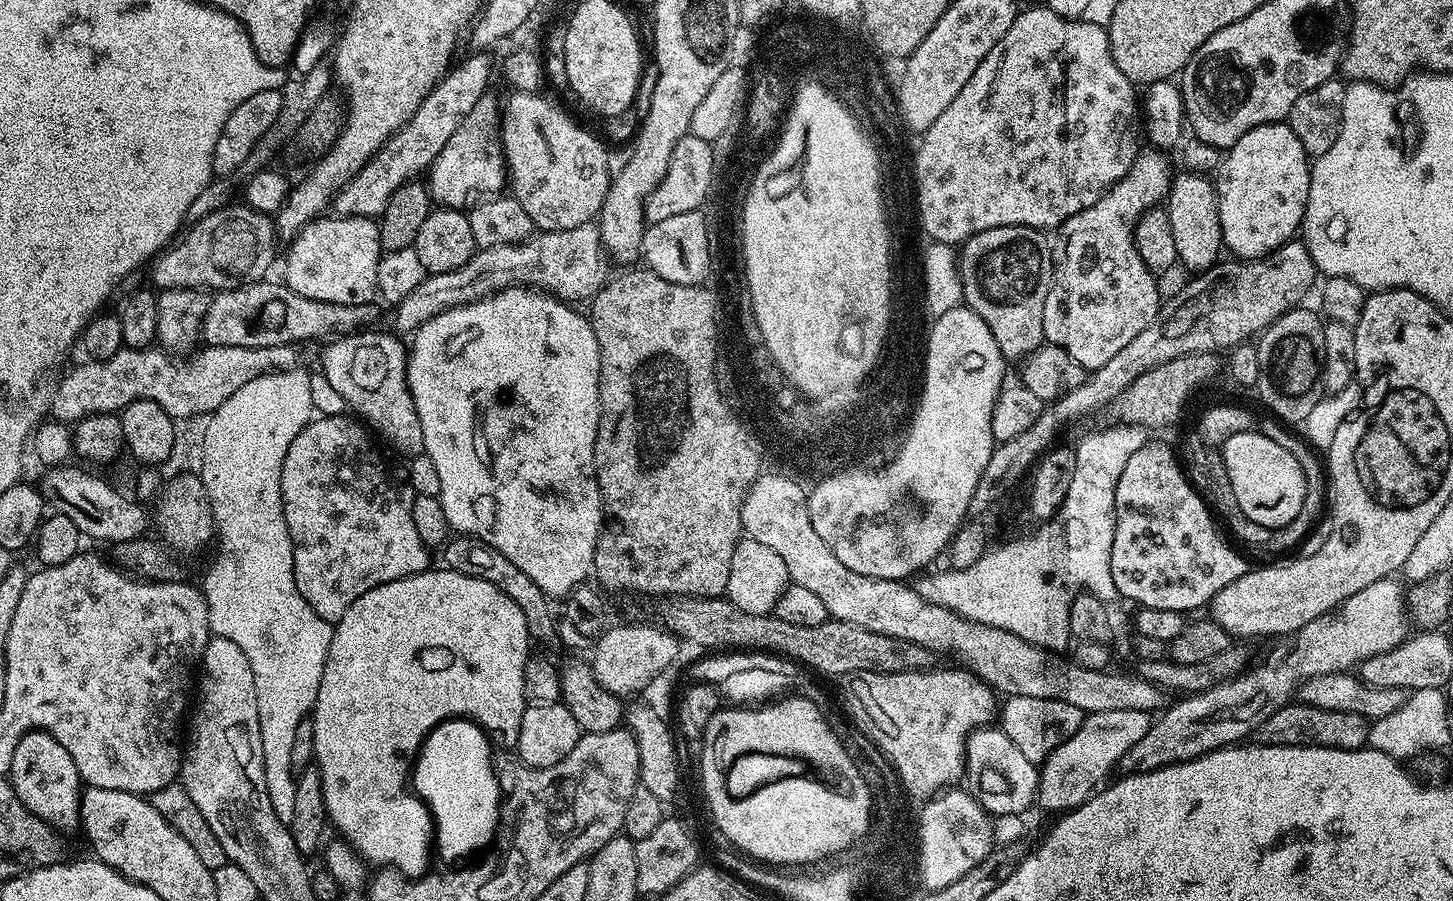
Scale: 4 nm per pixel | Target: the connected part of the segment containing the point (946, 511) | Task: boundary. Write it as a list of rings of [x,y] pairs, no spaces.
[[[957,306],[934,320],[926,338],[932,342],[932,353],[928,356],[925,407],[918,416],[917,428],[898,465],[882,478],[880,484],[857,476],[821,479],[806,496],[810,522],[814,530],[818,530],[818,538],[830,546],[842,566],[863,576],[905,581],[908,576],[915,577],[921,570],[927,569],[927,564],[943,548],[945,551],[951,545],[952,537],[969,515],[970,498],[978,486],[978,478],[982,478],[982,470],[986,470],[986,462],[990,462],[994,447],[992,411],[1000,389],[1006,384],[1006,361],[998,350],[998,342],[994,342],[994,334],[990,334],[990,326],[986,326],[986,322],[978,318],[971,308]]]

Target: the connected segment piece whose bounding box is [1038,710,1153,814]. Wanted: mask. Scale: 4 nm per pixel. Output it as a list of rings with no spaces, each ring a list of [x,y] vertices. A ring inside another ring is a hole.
[[[1106,710],[1105,712],[1087,713],[1082,726],[1078,726],[1076,733],[1070,738],[1066,738],[1066,742],[1062,742],[1062,746],[1054,749],[1044,763],[1039,765],[1039,807],[1049,808],[1050,811],[1056,812],[1055,814],[1063,814],[1077,808],[1079,804],[1083,804],[1089,796],[1097,791],[1098,785],[1101,783],[1099,780],[1107,774],[1111,767],[1114,768],[1119,763],[1126,750],[1130,750],[1130,746],[1134,746],[1145,736],[1146,730],[1150,730],[1152,722],[1153,717],[1142,710]]]

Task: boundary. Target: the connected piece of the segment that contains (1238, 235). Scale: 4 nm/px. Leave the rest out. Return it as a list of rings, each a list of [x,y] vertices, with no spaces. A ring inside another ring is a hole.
[[[1287,122],[1263,124],[1238,138],[1233,148],[1227,149],[1214,176],[1218,218],[1221,219],[1223,247],[1233,257],[1245,260],[1262,260],[1276,249],[1287,244],[1301,231],[1304,211],[1308,205],[1308,191],[1312,181],[1310,157],[1295,137]]]

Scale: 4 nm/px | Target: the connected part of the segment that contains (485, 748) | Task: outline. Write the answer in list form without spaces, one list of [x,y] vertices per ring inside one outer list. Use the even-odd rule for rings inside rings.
[[[453,718],[437,724],[425,737],[413,763],[410,784],[415,795],[428,805],[434,823],[434,844],[446,864],[456,864],[488,845],[502,816],[502,790],[494,768],[492,742],[482,727],[467,718]]]

